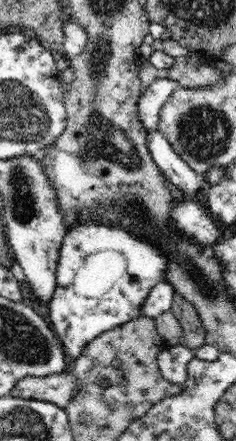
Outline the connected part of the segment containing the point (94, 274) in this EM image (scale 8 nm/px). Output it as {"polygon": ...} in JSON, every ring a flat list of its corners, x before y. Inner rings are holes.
{"polygon":[[78,219,76,225,70,225,70,229,66,229,62,243,56,271,57,289,48,303,48,320,54,334,63,344,66,357,73,361,80,357,84,346,96,337,142,316,144,300,160,281,164,281,168,258,151,241,134,237,127,229,120,229,119,225,99,223,95,219]]}

